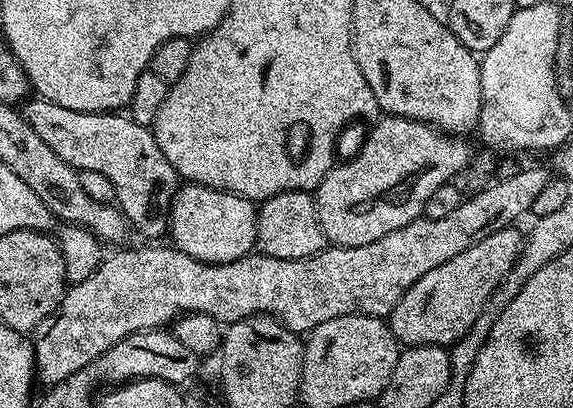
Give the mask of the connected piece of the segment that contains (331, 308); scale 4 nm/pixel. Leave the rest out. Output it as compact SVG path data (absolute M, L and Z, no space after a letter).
M520 167L519 172L510 176L509 178L492 179L492 184L488 188L483 188L480 192L475 192L468 195L461 202L461 206L457 206L457 210L453 210L453 214L447 215L446 218L420 218L409 222L405 226L401 226L401 230L393 230L393 234L385 234L385 238L377 238L377 242L369 242L365 246L353 246L352 248L340 248L338 246L324 247L322 252L309 258L297 258L296 260L282 260L281 258L269 258L262 254L252 254L249 256L242 256L239 260L234 260L228 264L206 264L197 258L193 258L189 254L185 254L180 248L174 246L166 246L167 248L127 248L122 250L115 250L115 253L108 255L97 266L97 270L89 278L85 278L83 282L68 287L67 293L61 298L61 302L57 306L57 310L53 310L53 314L49 314L42 320L33 333L33 343L35 345L35 370L37 373L37 380L40 385L50 386L61 382L65 378L69 378L69 374L77 374L77 370L81 370L85 366L89 366L89 362L96 360L102 352L109 350L117 342L121 342L121 338L128 336L130 332L140 332L146 328L163 328L170 325L172 322L179 319L180 316L189 312L201 312L214 316L220 322L230 322L233 320L244 320L246 316L254 316L256 314L266 314L269 316L276 316L278 320L287 328L300 334L306 334L315 328L321 322L329 322L329 318L341 318L342 316L377 316L380 318L390 317L392 310L397 306L397 302L405 294L405 290L409 290L409 286L413 286L413 282L417 282L417 278L425 278L425 274L429 274L429 270L437 270L437 266L441 266L441 262L449 262L449 258L457 258L457 254L461 254L461 250L469 250L469 246L473 246L477 242L481 242L481 238L485 238L489 234L493 234L502 228L512 227L524 215L525 217L530 213L533 206L533 198L537 198L538 192L545 187L545 185L552 180L553 176L546 167L543 168L526 168Z

